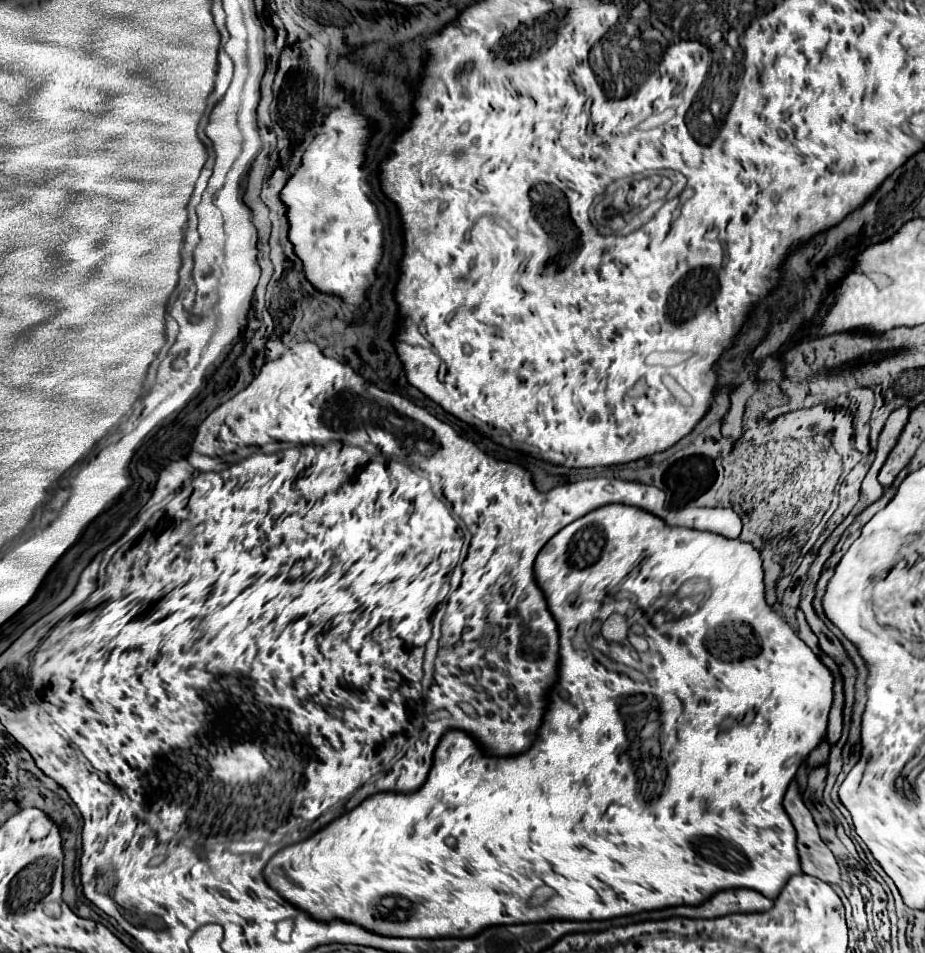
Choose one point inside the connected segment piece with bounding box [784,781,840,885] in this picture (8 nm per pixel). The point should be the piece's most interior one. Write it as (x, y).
(817, 859)

